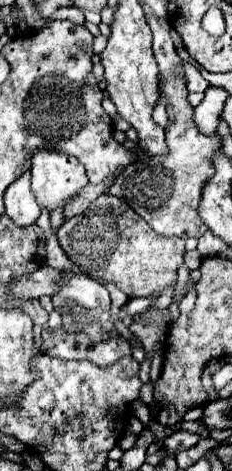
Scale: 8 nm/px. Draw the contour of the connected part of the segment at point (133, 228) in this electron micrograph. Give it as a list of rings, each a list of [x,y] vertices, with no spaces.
[[[99,195],[87,211],[67,219],[57,229],[57,239],[75,265],[95,277],[113,281],[127,297],[147,297],[173,285],[185,253],[181,237],[157,235],[125,201],[113,195]]]

